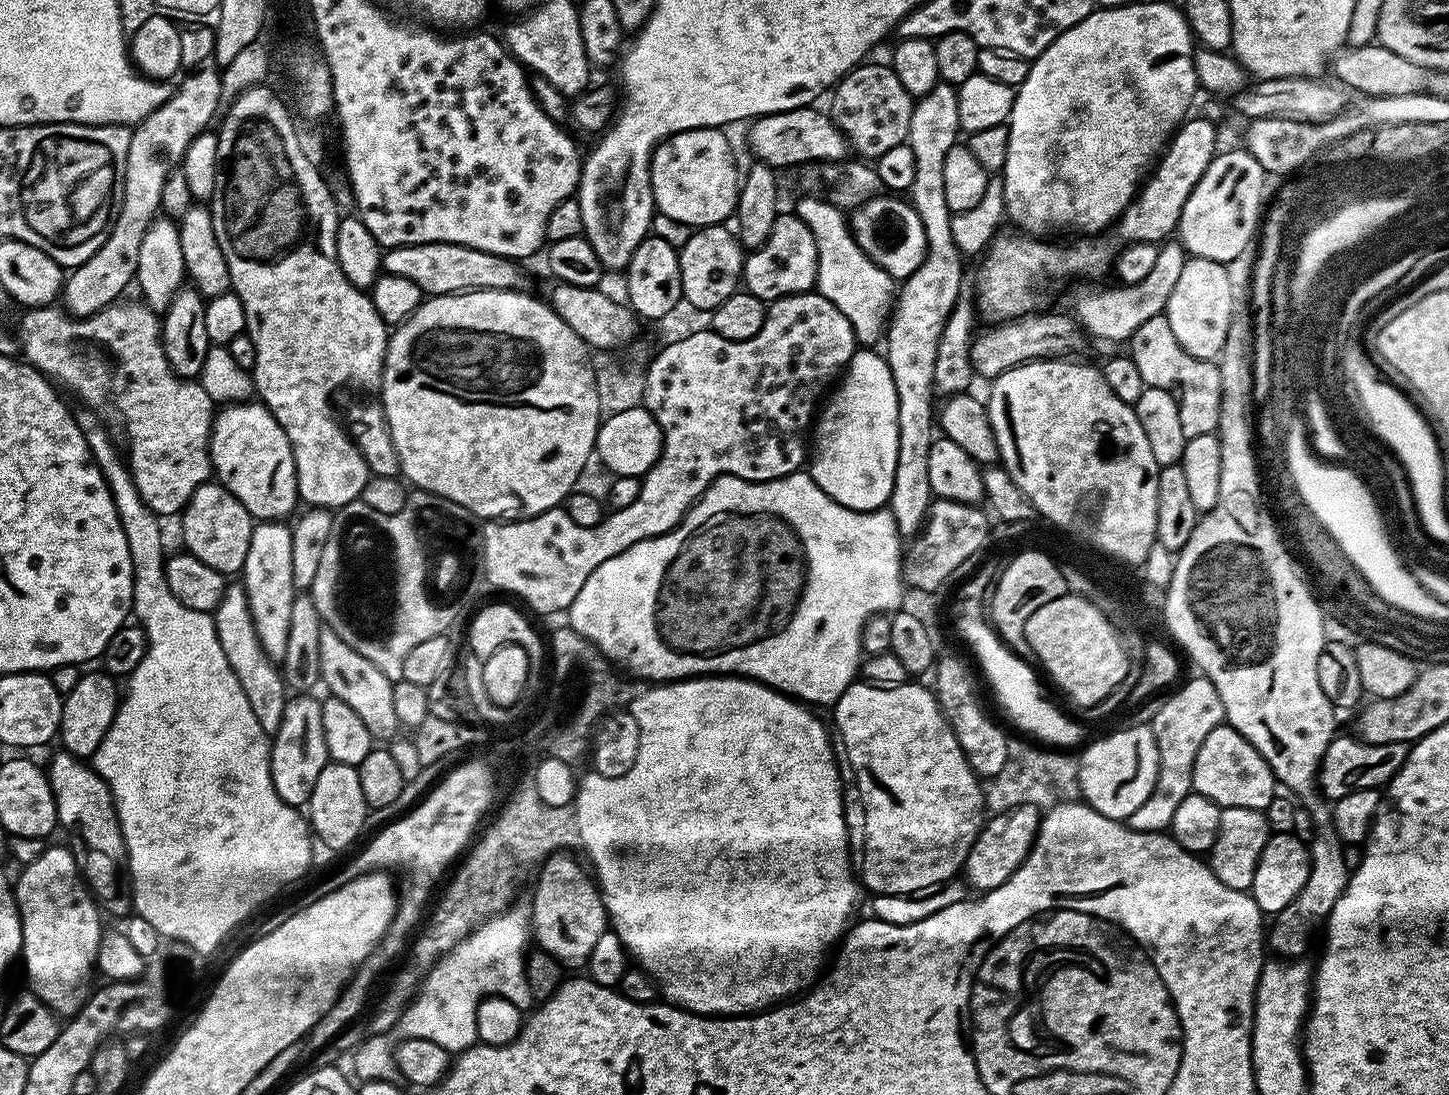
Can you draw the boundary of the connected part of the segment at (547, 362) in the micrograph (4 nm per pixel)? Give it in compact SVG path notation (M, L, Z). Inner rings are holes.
M477 290L429 296L409 320L395 325L388 338L388 352L384 355L382 403L390 434L394 438L394 446L398 450L403 479L413 489L454 502L465 508L473 518L484 522L525 520L528 516L537 516L551 508L561 507L577 487L576 479L583 474L588 459L593 459L596 435L602 423L596 393L597 369L592 366L592 360L588 357L588 345L582 342L582 338L578 338L578 334L574 334L574 330L570 330L570 326L566 326L566 322L562 322L551 303L544 301L543 304L526 293L524 290Z

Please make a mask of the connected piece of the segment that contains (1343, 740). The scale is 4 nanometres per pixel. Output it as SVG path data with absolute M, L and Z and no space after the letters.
M1340 734L1333 738L1318 769L1319 791L1332 802L1346 798L1346 794L1354 794L1354 790L1383 789L1396 777L1410 751L1408 744L1367 744L1365 740L1352 736Z

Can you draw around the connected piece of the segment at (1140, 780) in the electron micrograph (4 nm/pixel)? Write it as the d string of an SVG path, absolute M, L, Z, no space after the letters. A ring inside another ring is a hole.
M1151 727L1124 728L1090 744L1078 756L1083 799L1094 810L1106 814L1106 818L1127 821L1128 816L1150 798L1158 778L1158 746Z

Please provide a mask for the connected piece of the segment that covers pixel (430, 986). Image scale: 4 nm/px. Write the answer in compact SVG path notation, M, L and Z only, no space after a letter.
M516 907L477 924L462 943L440 957L424 977L415 1001L402 1014L398 1025L401 1037L426 1038L438 1042L450 1054L459 1054L477 1043L476 1011L485 996L512 999L521 1010L533 1007L524 969L524 947L530 944L530 912L527 907Z

